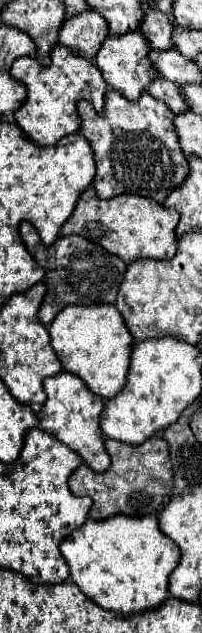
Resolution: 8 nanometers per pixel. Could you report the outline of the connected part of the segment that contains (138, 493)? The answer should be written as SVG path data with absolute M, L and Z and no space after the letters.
M149 438L139 446L123 444L117 440L105 440L105 448L111 456L111 468L103 474L93 472L85 464L81 464L71 476L69 476L69 488L75 496L89 496L93 500L93 508L89 512L89 518L93 520L105 520L109 516L155 516L165 496L171 494L173 488L173 470L171 470L171 458L169 458L169 444L163 438Z

